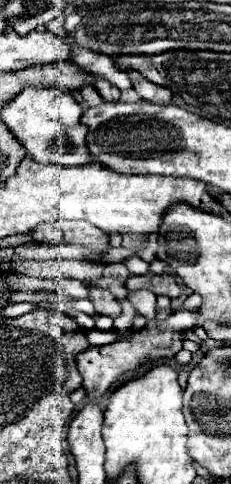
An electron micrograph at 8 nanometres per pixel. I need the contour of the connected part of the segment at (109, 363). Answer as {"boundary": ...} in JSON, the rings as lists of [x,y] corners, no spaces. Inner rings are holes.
{"boundary":[[[180,309],[176,313],[172,313],[168,319],[158,321],[158,319],[150,319],[148,325],[144,325],[140,331],[132,333],[132,337],[124,339],[124,341],[116,341],[110,345],[102,345],[102,347],[90,347],[88,351],[80,353],[76,357],[78,363],[78,371],[84,377],[84,389],[88,397],[102,397],[112,383],[120,381],[128,371],[138,369],[142,363],[150,363],[156,359],[172,359],[180,349],[182,349],[182,329],[184,327],[192,327],[190,323],[194,321],[194,315],[186,309]]]}

